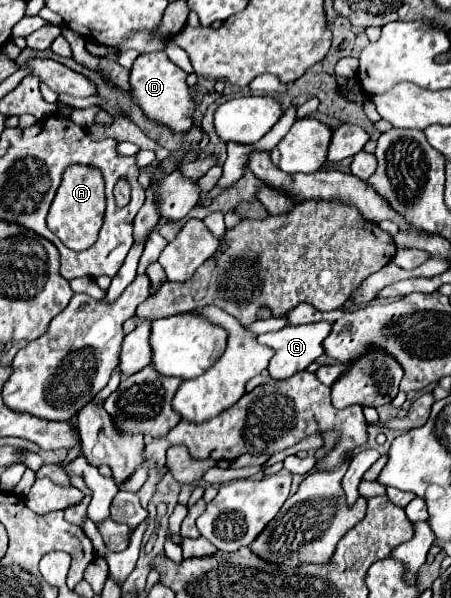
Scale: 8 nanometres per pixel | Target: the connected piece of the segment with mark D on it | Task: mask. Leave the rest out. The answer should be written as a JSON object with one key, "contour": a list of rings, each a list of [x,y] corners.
{"contour":[[[165,51],[143,53],[137,57],[131,69],[131,99],[153,123],[165,125],[175,133],[187,133],[194,123],[195,99],[185,83],[187,73],[169,61]]]}

